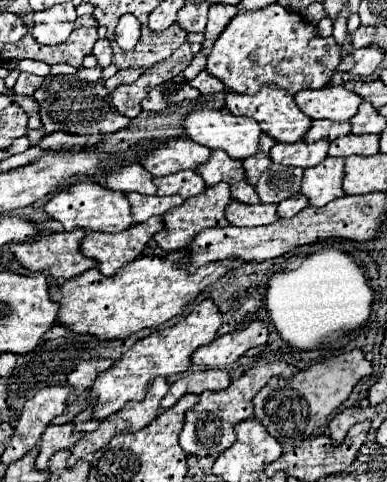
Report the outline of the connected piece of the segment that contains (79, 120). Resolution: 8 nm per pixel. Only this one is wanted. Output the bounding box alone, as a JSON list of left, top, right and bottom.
[34,76,128,134]

